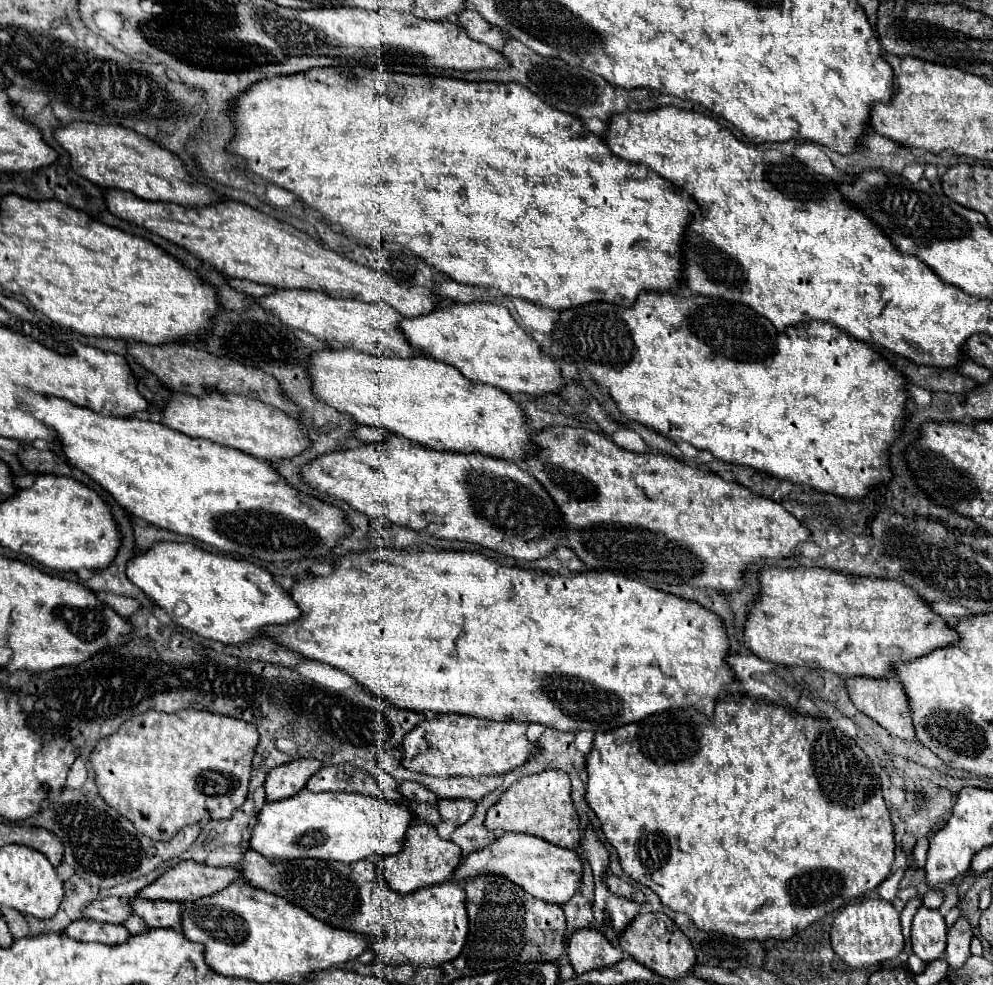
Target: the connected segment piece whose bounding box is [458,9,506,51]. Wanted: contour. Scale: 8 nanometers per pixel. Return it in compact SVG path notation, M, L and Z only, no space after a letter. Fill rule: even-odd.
M464 9L458 13L458 25L468 33L468 37L472 41L484 43L490 49L500 51L502 43L506 41L506 37L502 35L502 31L498 31L498 27L486 23L486 19L482 19L476 11L472 9Z

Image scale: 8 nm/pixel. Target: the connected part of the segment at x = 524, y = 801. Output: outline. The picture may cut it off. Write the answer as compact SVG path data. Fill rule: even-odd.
M548 769L538 775L522 777L518 783L510 785L508 791L502 793L498 803L490 807L486 813L486 829L488 831L512 831L512 833L530 833L552 845L560 845L566 849L576 849L580 843L580 819L574 809L570 797L570 779L564 771Z

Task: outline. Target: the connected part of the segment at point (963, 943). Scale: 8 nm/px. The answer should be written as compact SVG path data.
M960 917L956 921L954 927L950 927L948 931L948 947L946 947L946 961L952 969L962 967L962 963L966 963L966 959L970 957L970 941L972 941L974 933L970 923Z

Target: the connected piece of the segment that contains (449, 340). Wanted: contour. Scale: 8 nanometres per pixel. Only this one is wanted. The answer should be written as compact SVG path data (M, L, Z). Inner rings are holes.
M472 301L472 303L452 303L446 307L436 307L434 311L420 315L420 317L404 317L400 321L402 335L410 343L410 347L422 351L422 355L442 361L446 365L456 367L466 379L474 383L486 383L492 385L500 391L506 393L530 393L530 395L544 395L544 393L554 393L562 385L560 377L560 367L538 349L538 343L528 337L514 317L508 313L504 305L492 305L492 303L482 303L482 301Z

